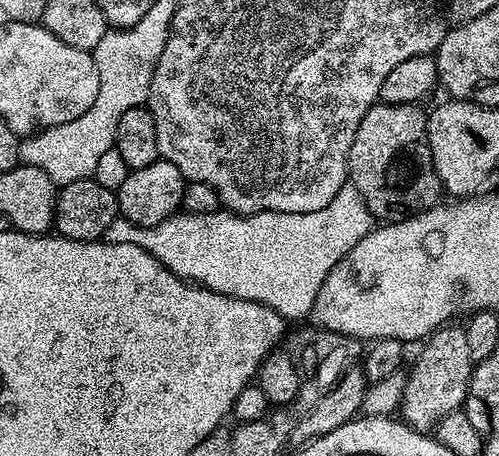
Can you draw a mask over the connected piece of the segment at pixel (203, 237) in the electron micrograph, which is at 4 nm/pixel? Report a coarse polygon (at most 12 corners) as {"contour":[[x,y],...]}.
{"contour":[[352,183],[310,214],[181,211],[172,273],[311,313],[374,227]]}

